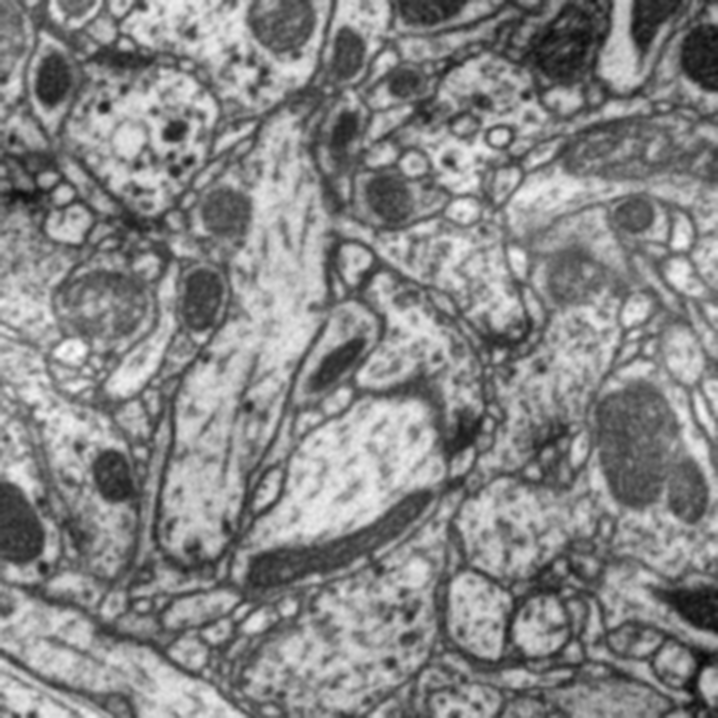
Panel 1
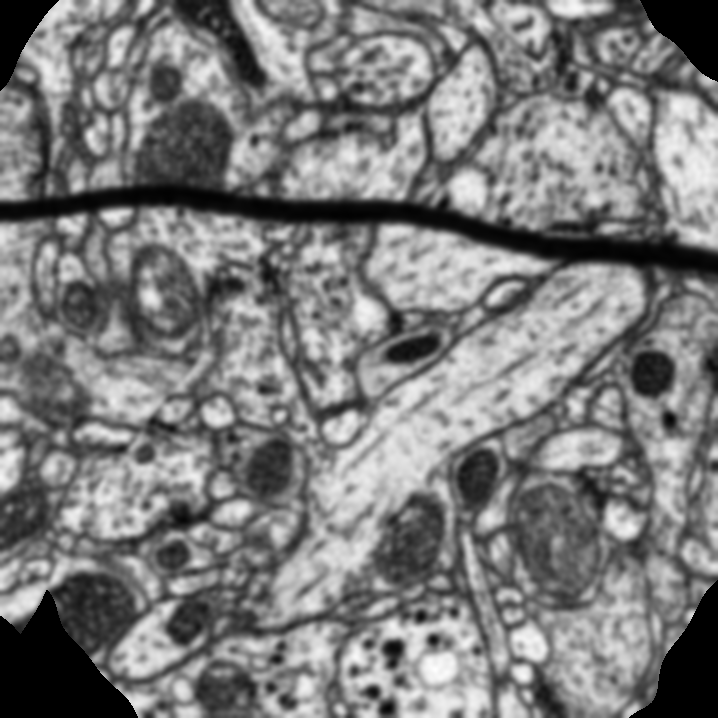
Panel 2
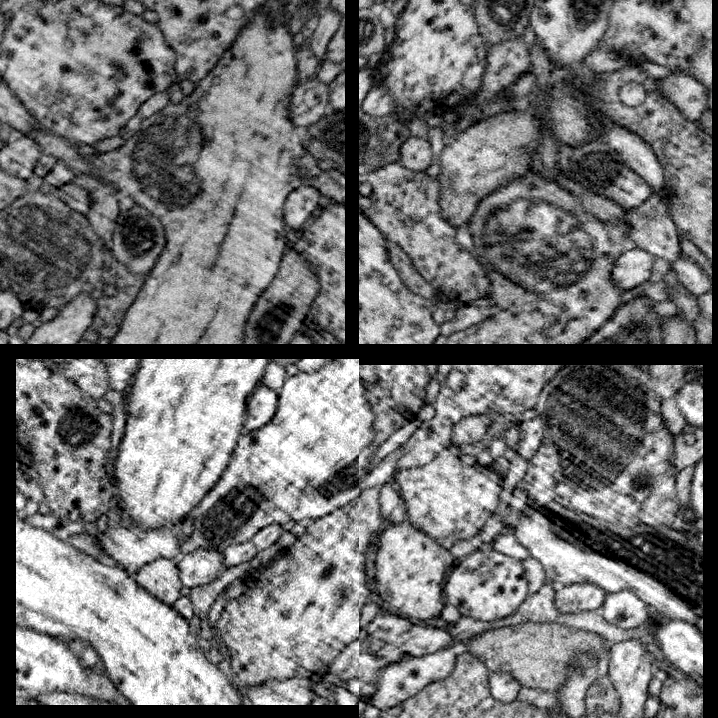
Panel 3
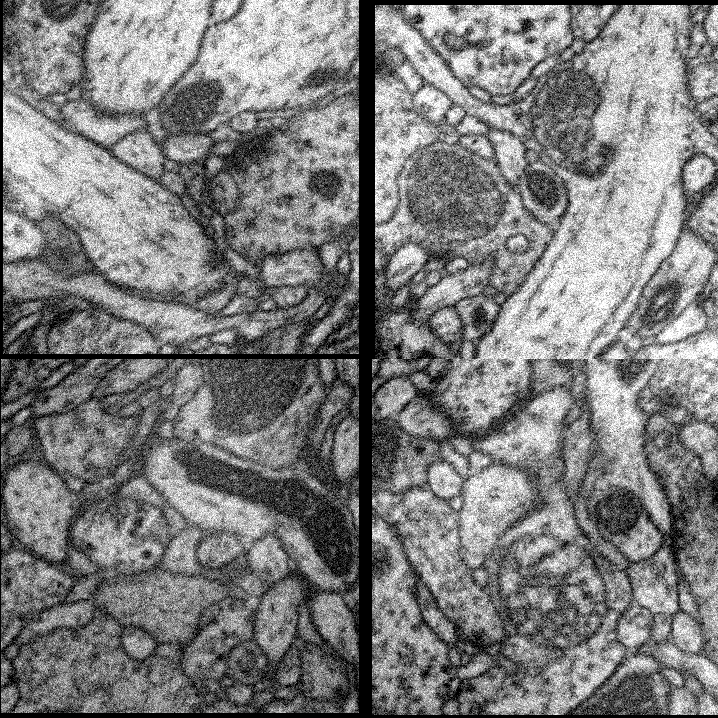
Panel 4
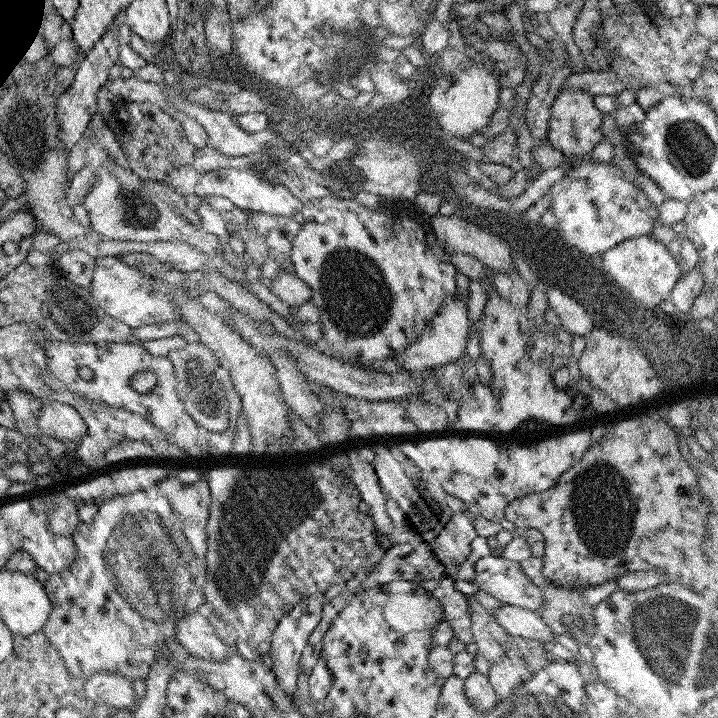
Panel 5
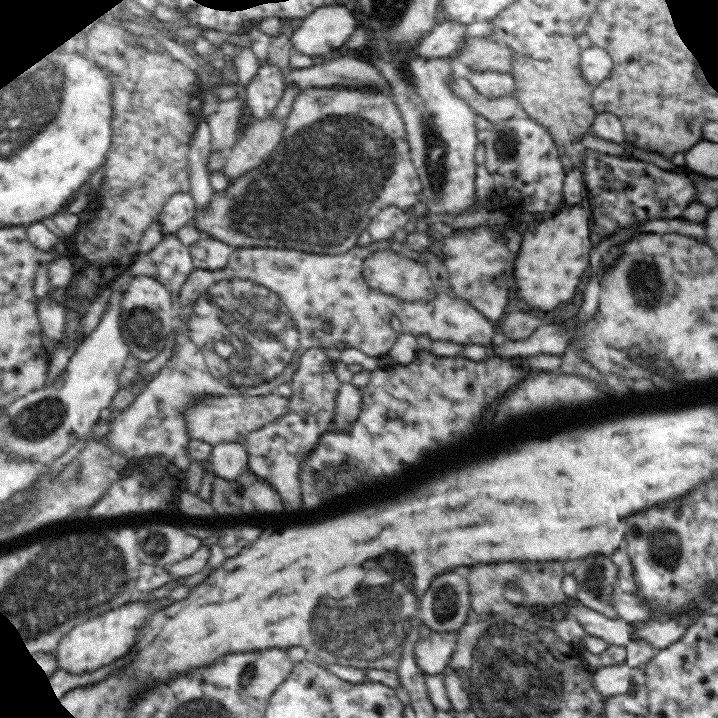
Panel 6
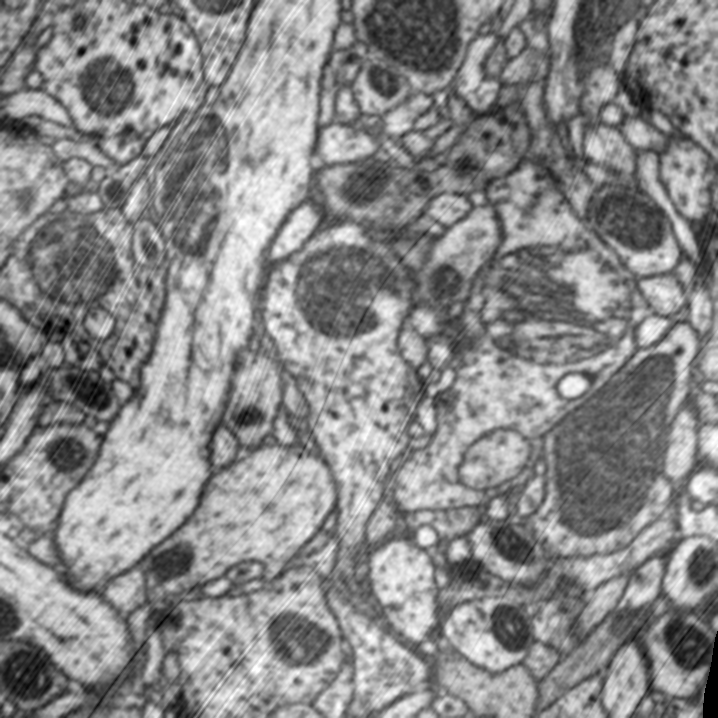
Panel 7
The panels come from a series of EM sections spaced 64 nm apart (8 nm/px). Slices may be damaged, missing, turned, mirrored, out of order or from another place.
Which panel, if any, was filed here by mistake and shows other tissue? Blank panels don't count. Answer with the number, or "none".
5

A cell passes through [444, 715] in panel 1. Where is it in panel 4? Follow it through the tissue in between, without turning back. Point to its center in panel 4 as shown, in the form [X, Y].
[78, 615]

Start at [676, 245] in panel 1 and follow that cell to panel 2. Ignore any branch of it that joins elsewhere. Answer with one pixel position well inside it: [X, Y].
[46, 256]

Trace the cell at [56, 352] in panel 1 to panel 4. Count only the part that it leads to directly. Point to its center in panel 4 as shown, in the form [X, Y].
[402, 267]

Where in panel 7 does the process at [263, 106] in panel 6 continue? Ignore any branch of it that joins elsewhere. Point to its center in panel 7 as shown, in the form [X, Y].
[704, 485]

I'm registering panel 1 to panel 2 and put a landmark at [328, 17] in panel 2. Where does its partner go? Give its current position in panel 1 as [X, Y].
[603, 649]

